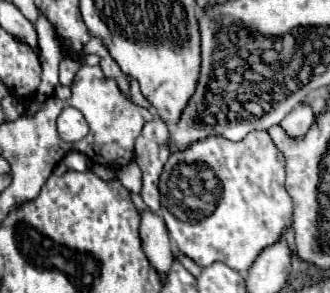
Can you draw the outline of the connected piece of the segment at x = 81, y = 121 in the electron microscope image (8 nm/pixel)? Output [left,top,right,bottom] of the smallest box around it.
[57,107,89,142]

